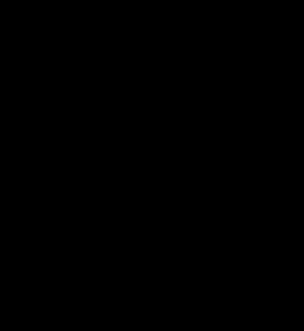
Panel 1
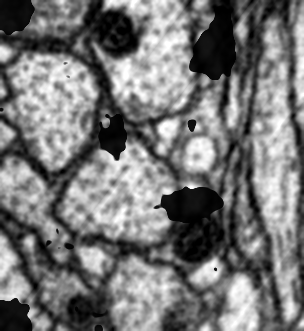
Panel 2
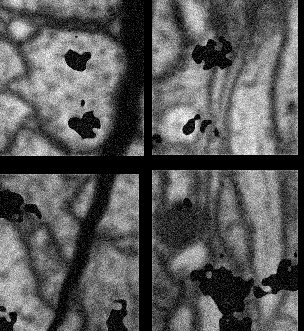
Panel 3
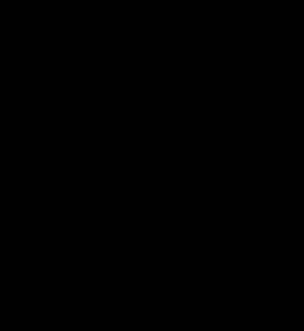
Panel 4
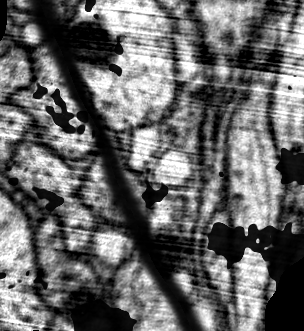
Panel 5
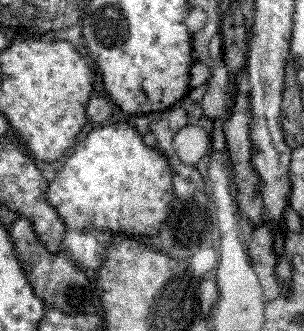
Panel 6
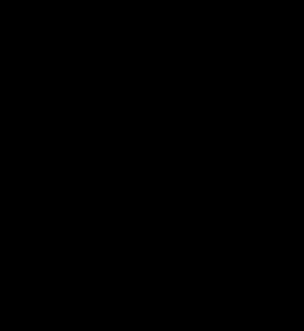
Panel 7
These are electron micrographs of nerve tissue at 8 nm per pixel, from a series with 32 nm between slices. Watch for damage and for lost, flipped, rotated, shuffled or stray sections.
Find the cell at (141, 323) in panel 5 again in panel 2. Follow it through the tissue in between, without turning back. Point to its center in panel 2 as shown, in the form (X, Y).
(152, 312)

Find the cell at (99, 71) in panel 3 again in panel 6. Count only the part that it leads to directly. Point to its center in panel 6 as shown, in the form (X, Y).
(44, 94)

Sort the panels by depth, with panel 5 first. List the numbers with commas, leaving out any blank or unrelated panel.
5, 3, 2, 6

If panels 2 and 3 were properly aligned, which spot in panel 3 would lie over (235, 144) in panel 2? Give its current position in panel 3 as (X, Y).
(217, 113)

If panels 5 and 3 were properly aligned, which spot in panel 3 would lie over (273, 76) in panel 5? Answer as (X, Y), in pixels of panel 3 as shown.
(280, 39)

